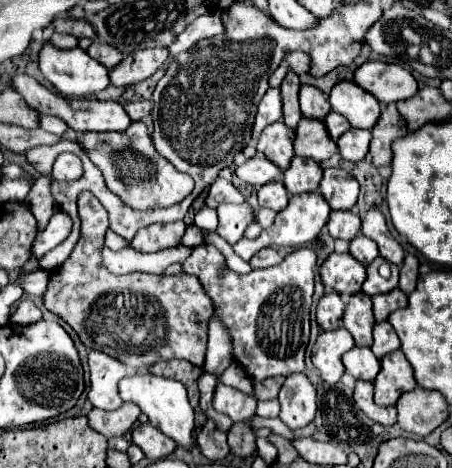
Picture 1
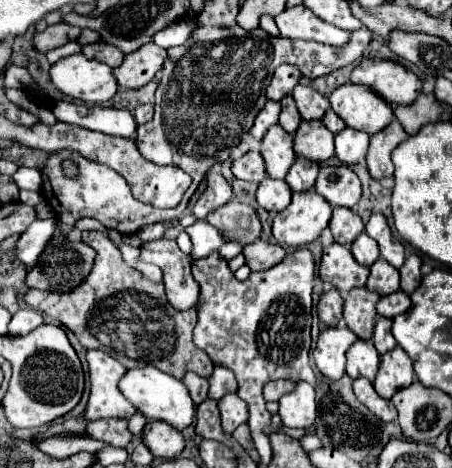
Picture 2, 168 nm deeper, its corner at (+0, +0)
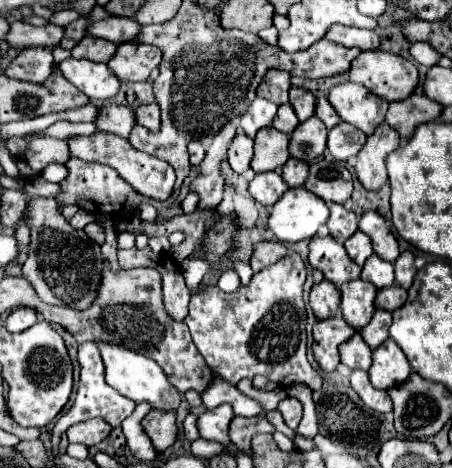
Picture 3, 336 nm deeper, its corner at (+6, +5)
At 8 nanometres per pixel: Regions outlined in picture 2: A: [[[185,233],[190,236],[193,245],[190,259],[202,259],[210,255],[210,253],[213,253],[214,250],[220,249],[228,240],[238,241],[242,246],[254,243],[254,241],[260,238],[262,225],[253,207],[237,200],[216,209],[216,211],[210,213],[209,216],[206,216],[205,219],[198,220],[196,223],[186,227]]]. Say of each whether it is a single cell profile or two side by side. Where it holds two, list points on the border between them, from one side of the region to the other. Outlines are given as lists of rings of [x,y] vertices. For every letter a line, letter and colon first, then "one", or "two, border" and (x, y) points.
A: two, border (202, 220), (217, 228), (227, 240)

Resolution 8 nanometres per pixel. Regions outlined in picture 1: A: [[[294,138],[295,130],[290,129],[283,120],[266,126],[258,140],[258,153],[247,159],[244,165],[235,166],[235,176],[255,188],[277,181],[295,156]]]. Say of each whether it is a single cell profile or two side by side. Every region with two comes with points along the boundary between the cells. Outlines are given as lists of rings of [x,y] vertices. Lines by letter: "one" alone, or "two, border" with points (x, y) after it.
A: two, border (258, 153), (271, 160), (282, 170)

